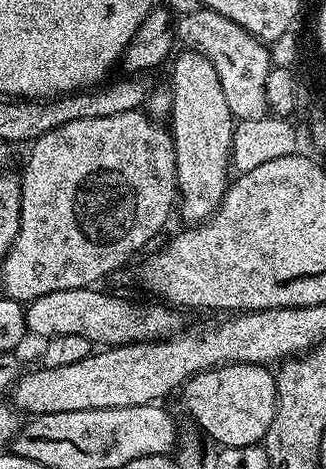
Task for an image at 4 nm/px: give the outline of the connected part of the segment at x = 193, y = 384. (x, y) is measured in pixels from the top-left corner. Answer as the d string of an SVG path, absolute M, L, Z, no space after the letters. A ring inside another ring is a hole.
M226 363L223 367L199 371L197 375L187 379L180 394L187 413L199 423L197 426L203 436L211 435L222 447L261 444L268 433L268 425L272 425L272 417L276 417L278 380L269 366L260 363Z

